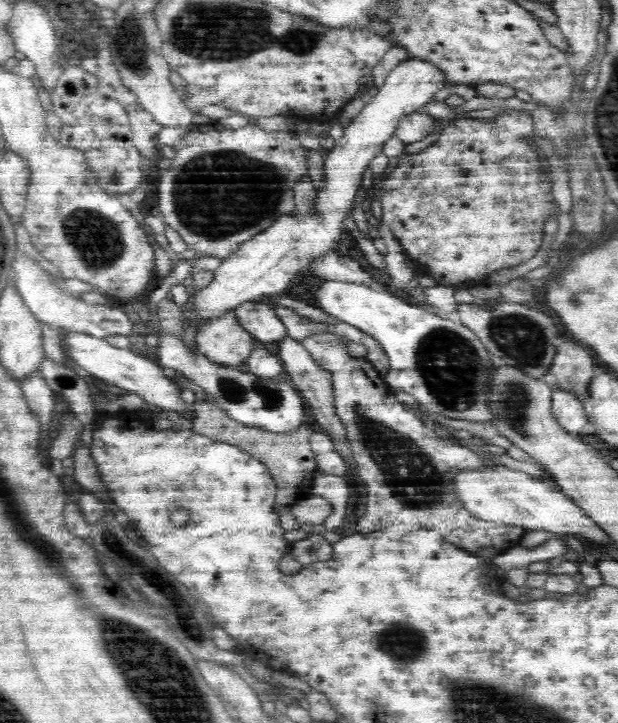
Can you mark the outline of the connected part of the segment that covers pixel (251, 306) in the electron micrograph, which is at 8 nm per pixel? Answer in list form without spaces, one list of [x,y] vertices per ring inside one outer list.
[[[246,300],[235,308],[240,324],[250,332],[254,340],[281,341],[288,337],[284,321],[276,314],[275,305],[269,300]]]

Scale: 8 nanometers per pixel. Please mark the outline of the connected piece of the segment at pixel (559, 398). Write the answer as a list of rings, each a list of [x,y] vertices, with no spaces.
[[[556,388],[552,397],[551,409],[558,424],[566,432],[576,434],[582,428],[588,428],[590,430],[590,422],[580,397]]]

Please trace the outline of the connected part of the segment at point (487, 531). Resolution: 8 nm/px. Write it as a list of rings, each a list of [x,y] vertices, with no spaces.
[[[318,333],[301,343],[318,364],[333,374],[336,413],[346,427],[359,464],[357,480],[364,492],[363,510],[353,523],[357,532],[366,535],[398,523],[432,529],[443,536],[444,542],[479,559],[493,559],[518,545],[528,528],[480,520],[458,502],[454,478],[460,472],[486,470],[496,465],[470,448],[440,438],[432,426],[416,416],[418,412],[396,400],[396,392],[368,359],[351,357],[346,347],[336,345],[334,340],[336,335],[332,333]]]

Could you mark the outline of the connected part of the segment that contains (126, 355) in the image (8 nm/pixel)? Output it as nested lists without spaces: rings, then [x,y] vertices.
[[[67,332],[69,356],[93,377],[104,380],[109,388],[118,386],[140,395],[146,404],[164,411],[174,412],[191,424],[198,416],[198,404],[185,402],[180,396],[182,389],[172,374],[166,372],[148,353],[134,353],[130,348],[110,344],[107,339],[97,339],[85,334]]]

